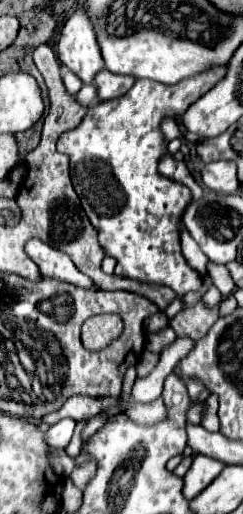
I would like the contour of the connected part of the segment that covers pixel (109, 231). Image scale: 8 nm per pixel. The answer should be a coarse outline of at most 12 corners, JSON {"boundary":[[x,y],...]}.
{"boundary":[[225,75],[135,81],[57,141],[115,273],[203,279],[179,217],[191,191],[157,171],[165,117]]}

